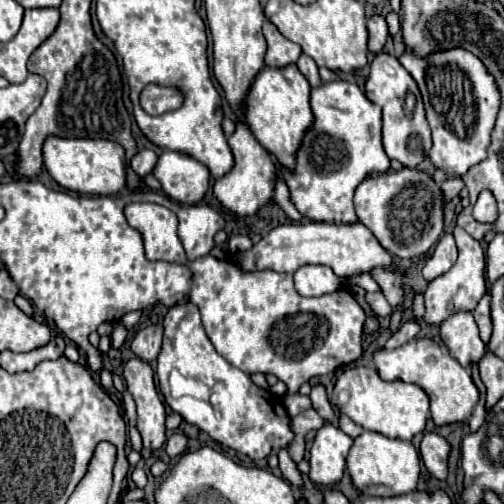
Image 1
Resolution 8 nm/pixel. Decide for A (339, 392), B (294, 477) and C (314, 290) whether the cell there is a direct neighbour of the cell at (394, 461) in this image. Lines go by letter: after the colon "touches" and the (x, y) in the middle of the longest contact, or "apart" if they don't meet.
A: touches (387, 436)
B: apart
C: apart

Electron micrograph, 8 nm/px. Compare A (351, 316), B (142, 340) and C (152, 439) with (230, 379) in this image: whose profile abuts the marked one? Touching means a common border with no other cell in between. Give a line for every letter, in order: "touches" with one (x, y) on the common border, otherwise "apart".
A: touches (212, 342)
B: touches (162, 341)
C: touches (159, 391)

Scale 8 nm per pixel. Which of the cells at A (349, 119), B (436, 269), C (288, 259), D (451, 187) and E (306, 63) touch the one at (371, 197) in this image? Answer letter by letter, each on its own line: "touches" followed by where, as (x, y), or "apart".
A: touches (357, 186)
B: touches (436, 241)
C: touches (375, 237)
D: touches (442, 194)
E: apart

